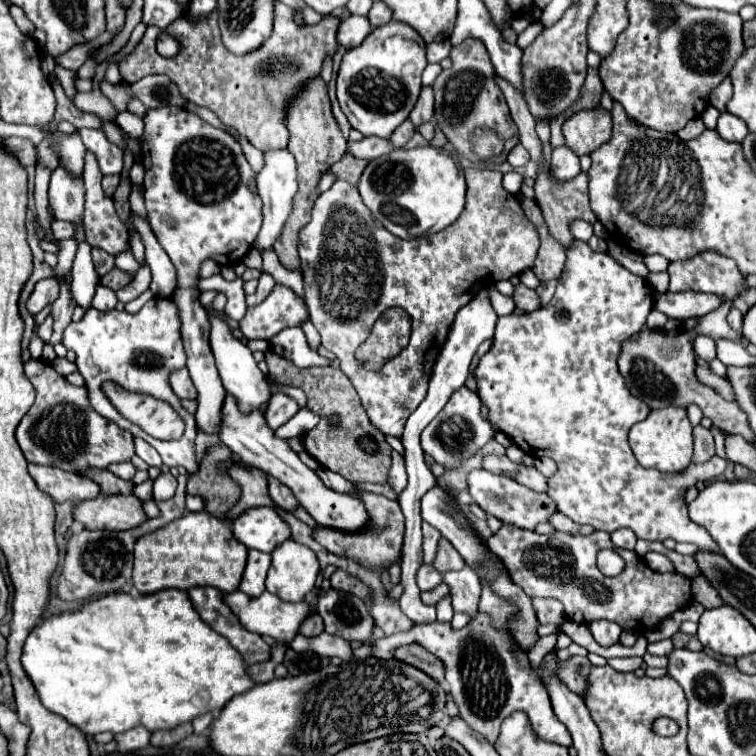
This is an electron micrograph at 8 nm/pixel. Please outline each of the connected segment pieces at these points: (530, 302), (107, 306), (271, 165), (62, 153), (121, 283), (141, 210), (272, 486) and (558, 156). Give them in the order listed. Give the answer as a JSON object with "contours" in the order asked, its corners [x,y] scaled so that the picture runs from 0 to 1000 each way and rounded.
{"contours":[[[[690,374],[683,380],[680,401],[683,401],[685,409],[690,409],[690,411],[696,411],[696,414],[704,414],[704,411],[714,409],[714,393],[712,393],[712,388],[704,385],[704,382],[698,382],[698,380],[690,377]]],[[[130,377],[130,388],[124,390],[124,403],[122,406],[130,409],[130,411],[146,411],[146,409],[153,406],[153,401],[156,401],[153,388],[146,388],[146,382],[135,382]]],[[[381,197],[357,200],[357,202],[349,202],[349,208],[352,208],[352,218],[341,229],[341,253],[344,253],[344,261],[349,266],[349,295],[347,295],[347,303],[336,319],[336,327],[341,332],[360,332],[360,324],[370,313],[373,300],[386,282],[386,263],[394,253],[394,239],[392,239],[389,208],[384,208]]],[[[103,176],[98,179],[79,179],[79,192],[77,192],[77,208],[82,213],[82,218],[87,218],[87,224],[93,224],[93,229],[106,231],[111,224],[111,202],[114,194],[108,192],[108,184],[103,181]]],[[[148,356],[140,366],[132,369],[132,377],[138,380],[146,380],[148,385],[156,385],[161,380],[167,380],[172,374],[172,366],[167,366],[167,361],[161,361],[159,356]]],[[[179,246],[175,247],[175,254],[171,259],[171,267],[172,267],[172,275],[176,280],[181,282],[183,284],[194,288],[192,269],[190,269],[190,261],[189,261],[189,253],[188,246]]],[[[357,631],[354,636],[357,636],[357,639],[354,639],[357,657],[360,657],[360,663],[362,663],[370,673],[376,673],[376,676],[389,676],[389,673],[397,671],[394,660],[384,652],[384,647],[378,647],[378,642],[373,642],[373,639],[365,636],[362,631]]],[[[743,192],[743,194],[733,197],[733,202],[730,202],[728,229],[730,229],[733,239],[749,242],[767,229],[767,210],[759,202],[754,202],[754,197],[749,197],[749,192]]]]}

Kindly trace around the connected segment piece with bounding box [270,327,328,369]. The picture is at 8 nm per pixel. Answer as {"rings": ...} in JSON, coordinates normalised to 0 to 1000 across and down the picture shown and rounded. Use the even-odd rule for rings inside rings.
{"rings":[[[381,433],[381,435],[373,435],[370,440],[365,440],[357,448],[357,462],[370,472],[384,475],[397,488],[423,485],[423,483],[434,480],[418,462],[410,462],[410,456],[402,446],[402,438],[397,433]]]}

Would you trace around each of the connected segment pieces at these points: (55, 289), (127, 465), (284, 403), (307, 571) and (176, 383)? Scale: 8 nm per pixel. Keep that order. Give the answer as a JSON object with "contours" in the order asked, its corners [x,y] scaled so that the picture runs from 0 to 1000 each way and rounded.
{"contours":[[[[66,366],[66,369],[56,369],[48,374],[42,390],[34,398],[34,409],[40,411],[40,417],[50,417],[61,403],[69,403],[74,398],[79,388],[79,377],[77,369]]],[[[172,610],[147,614],[142,620],[164,635],[173,635],[180,626],[180,620]]],[[[368,520],[368,522],[360,522],[357,528],[357,538],[352,544],[352,560],[357,562],[357,567],[365,570],[378,557],[384,557],[392,546],[394,546],[394,533],[386,525]]],[[[376,716],[360,731],[360,747],[352,763],[352,779],[376,795],[399,795],[418,774],[423,747],[418,731],[389,716]]],[[[246,485],[233,488],[233,491],[225,493],[225,512],[230,515],[230,520],[238,528],[254,528],[254,525],[259,525],[259,512],[257,512],[257,507],[254,507]]]]}

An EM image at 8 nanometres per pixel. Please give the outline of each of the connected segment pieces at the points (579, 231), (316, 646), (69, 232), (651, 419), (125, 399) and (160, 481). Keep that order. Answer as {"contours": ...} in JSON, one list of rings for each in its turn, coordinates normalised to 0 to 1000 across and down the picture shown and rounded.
{"contours":[[[[759,292],[757,308],[759,308],[759,313],[762,313],[765,319],[772,319],[772,321],[775,321],[775,319],[783,313],[783,298],[775,295],[775,292]]],[[[423,837],[418,843],[402,843],[402,840],[392,840],[389,848],[384,851],[384,857],[392,861],[392,864],[402,864],[402,861],[415,861],[421,866],[429,866],[429,869],[447,869],[452,874],[460,874],[466,872],[466,858],[463,858],[463,851],[450,845],[450,843],[442,843],[437,837]]],[[[71,290],[66,295],[66,300],[69,300],[71,316],[93,316],[93,313],[98,313],[98,303],[93,303],[93,298],[87,298],[87,292]]],[[[870,541],[833,567],[833,591],[849,618],[894,626],[915,612],[915,562],[905,541]]],[[[156,507],[135,509],[140,525],[156,541],[161,552],[188,565],[196,575],[206,581],[235,581],[243,573],[243,557],[238,549],[212,528],[204,528],[190,520],[175,520],[159,512]]],[[[214,626],[206,636],[204,636],[204,663],[220,663],[230,655],[230,631],[225,626]]]]}

